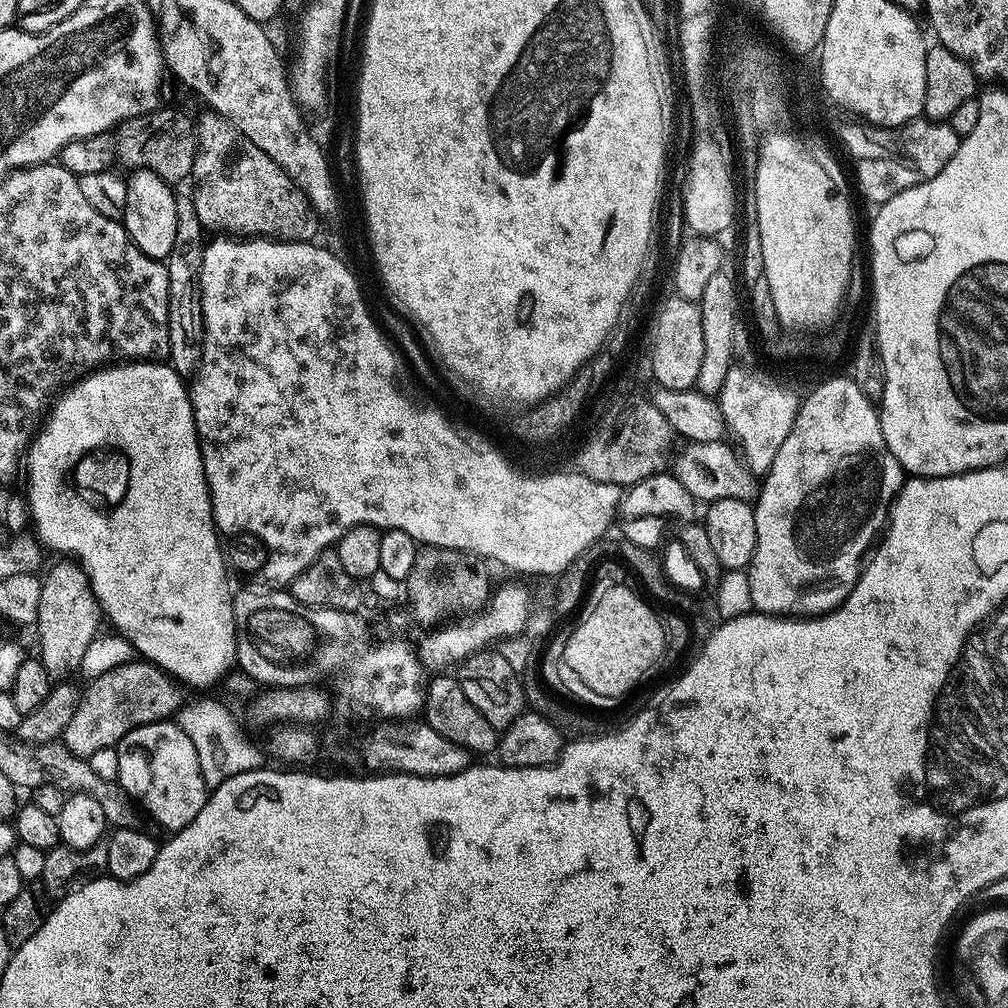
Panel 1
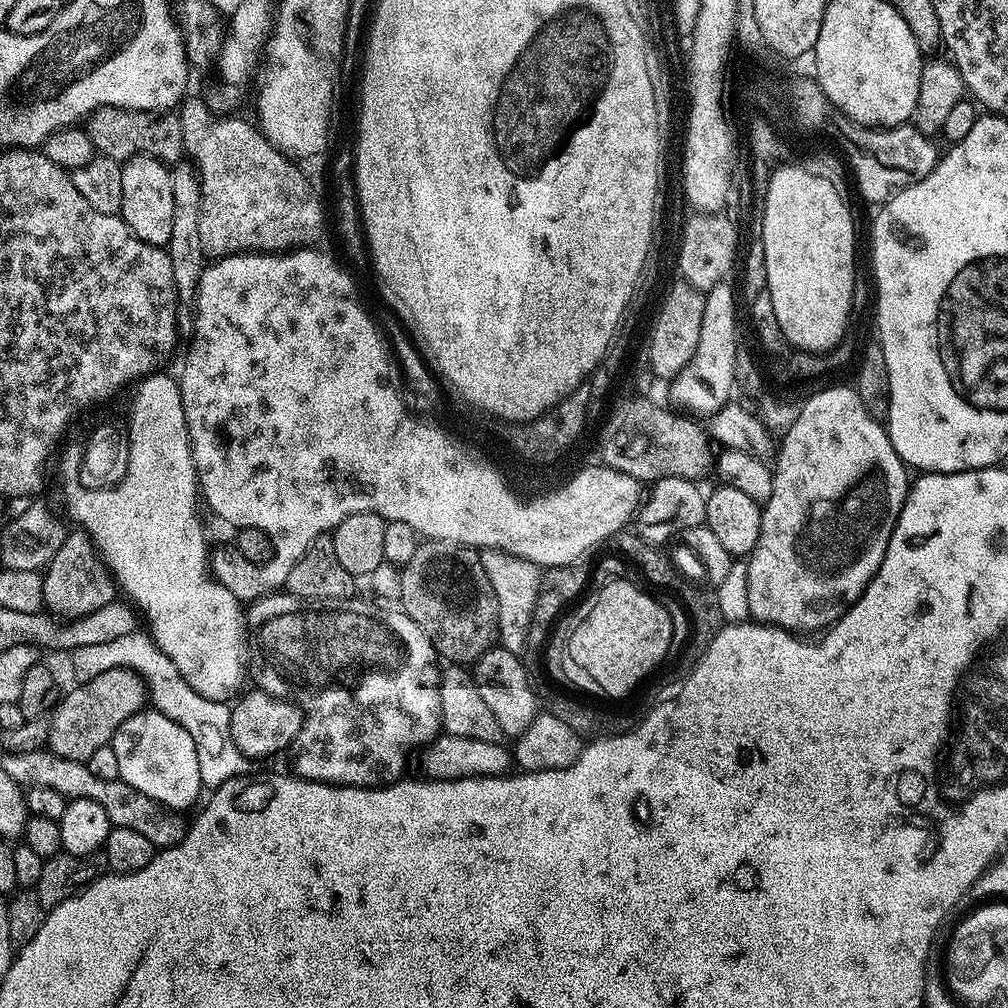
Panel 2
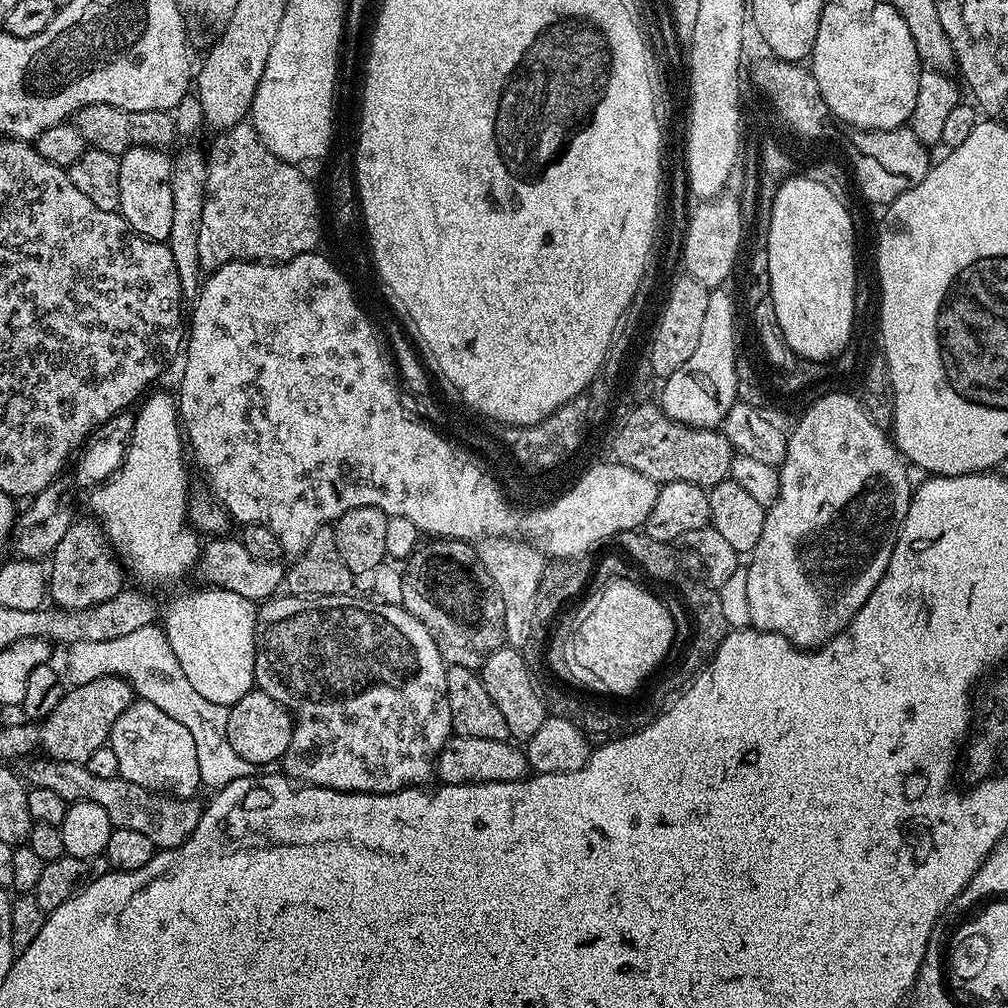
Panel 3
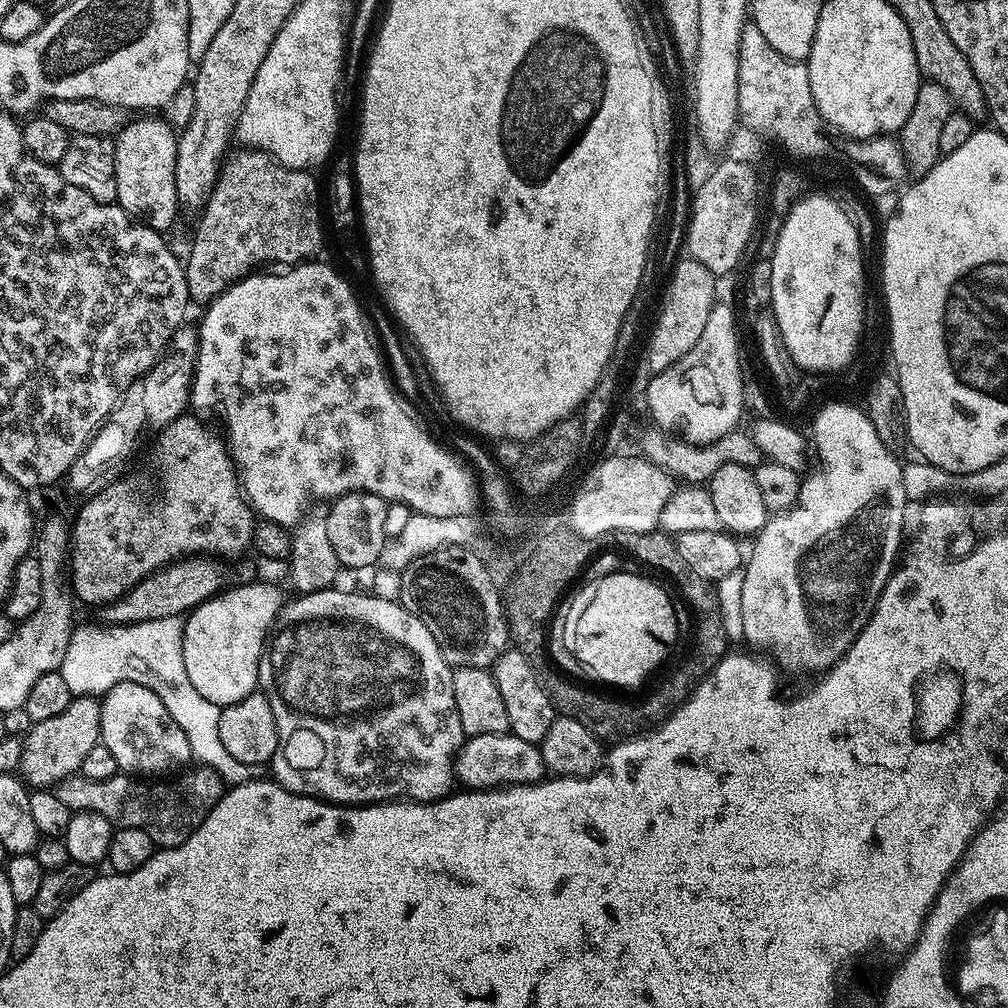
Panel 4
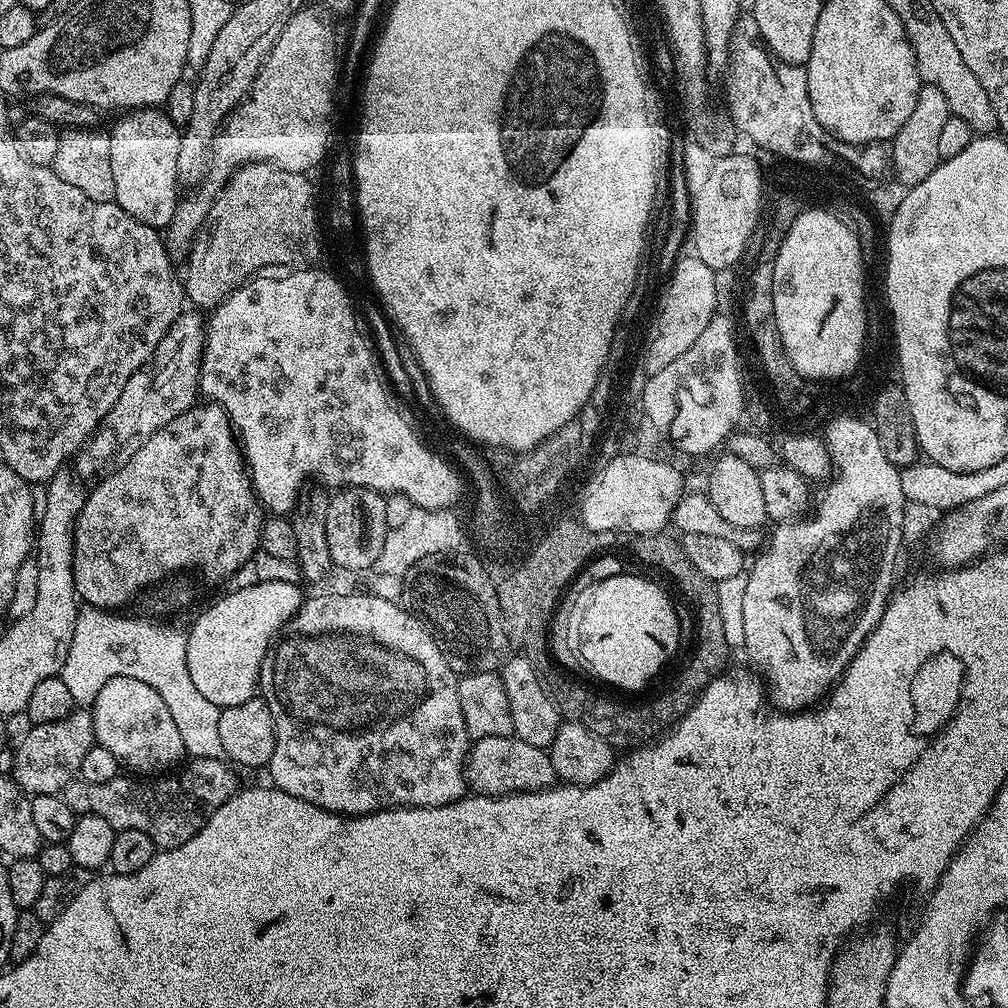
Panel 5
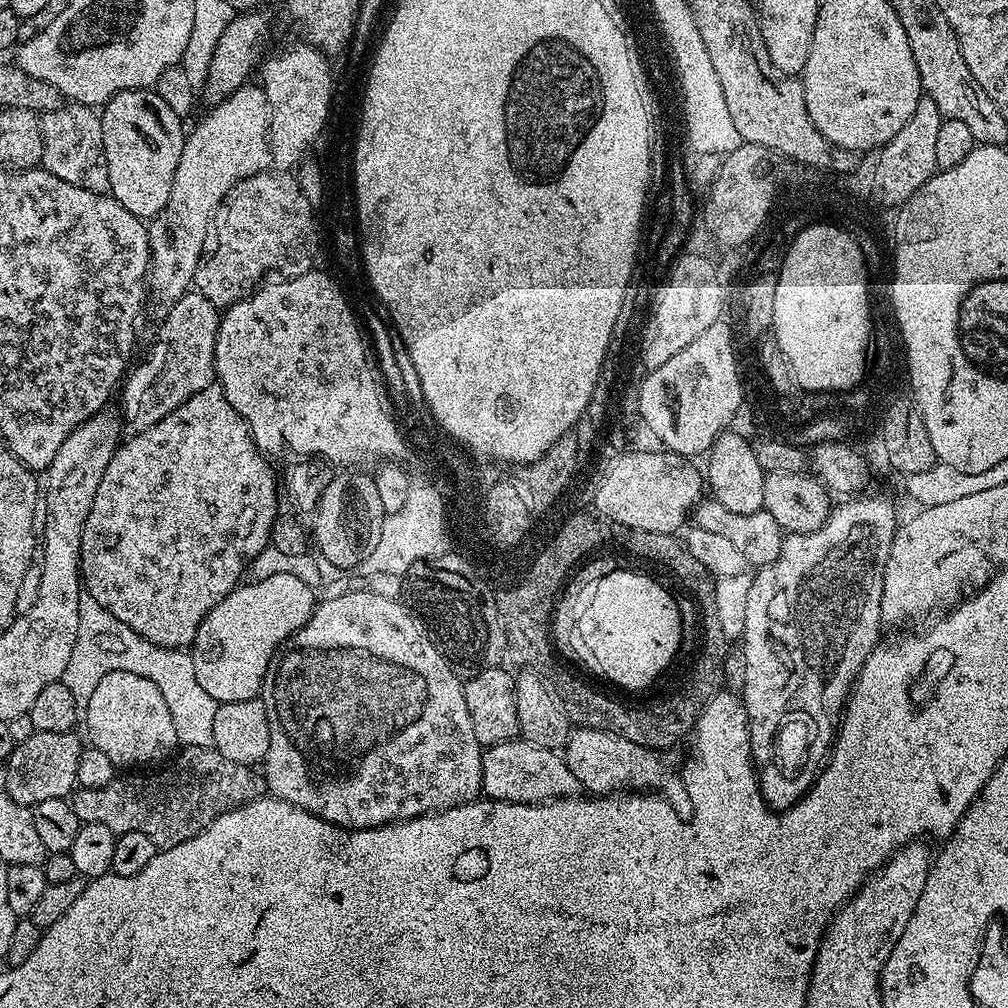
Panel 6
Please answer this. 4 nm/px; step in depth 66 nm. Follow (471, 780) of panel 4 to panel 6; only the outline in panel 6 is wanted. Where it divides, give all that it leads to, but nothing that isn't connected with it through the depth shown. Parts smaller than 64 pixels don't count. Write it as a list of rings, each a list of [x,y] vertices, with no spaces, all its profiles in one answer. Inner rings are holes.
[[[517,738],[487,745],[483,754],[482,792],[487,799],[505,800],[511,804],[543,804],[546,800],[575,797],[581,791],[559,751]]]

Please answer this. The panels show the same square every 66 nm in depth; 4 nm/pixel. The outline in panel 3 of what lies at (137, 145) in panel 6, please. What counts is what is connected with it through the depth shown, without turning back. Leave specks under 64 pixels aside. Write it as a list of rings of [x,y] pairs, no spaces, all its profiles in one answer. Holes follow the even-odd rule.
[[[132,147],[119,157],[119,213],[145,240],[167,241],[174,218],[174,194],[170,190],[172,160],[159,147]]]

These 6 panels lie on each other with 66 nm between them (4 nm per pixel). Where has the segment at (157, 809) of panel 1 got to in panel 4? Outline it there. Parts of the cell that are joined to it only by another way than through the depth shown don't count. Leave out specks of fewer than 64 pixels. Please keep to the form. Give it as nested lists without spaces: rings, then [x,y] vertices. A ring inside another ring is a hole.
[[[134,682],[116,684],[104,693],[100,707],[100,738],[106,750],[114,754],[114,762],[118,762],[124,774],[164,772],[193,759],[182,726],[170,718],[170,710],[162,706],[162,698],[158,698],[154,690]]]

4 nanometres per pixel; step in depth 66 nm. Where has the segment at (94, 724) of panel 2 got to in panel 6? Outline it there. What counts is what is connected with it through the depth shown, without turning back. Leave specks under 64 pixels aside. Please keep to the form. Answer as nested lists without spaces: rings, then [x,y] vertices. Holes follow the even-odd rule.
[[[33,731],[26,742],[16,745],[16,749],[8,755],[4,772],[3,791],[14,798],[14,802],[35,806],[38,802],[47,802],[49,798],[68,798],[71,797],[74,789],[77,787],[76,779],[78,778],[78,758],[82,751],[82,743],[76,737],[75,731],[71,732],[38,732]]]

